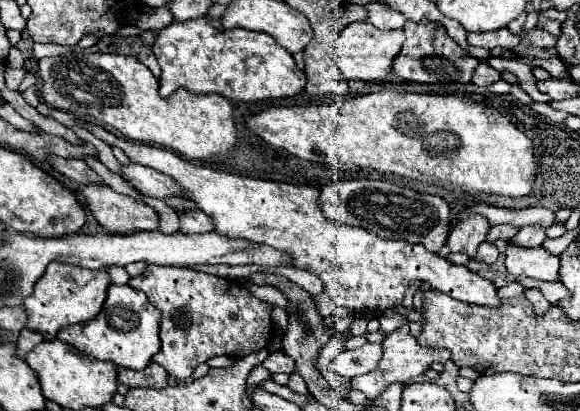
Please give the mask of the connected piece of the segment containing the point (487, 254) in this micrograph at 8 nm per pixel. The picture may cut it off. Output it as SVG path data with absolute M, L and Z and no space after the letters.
M484 242L484 244L478 248L478 254L476 254L476 260L478 260L478 262L494 264L496 258L498 258L498 248L496 248L492 242Z

